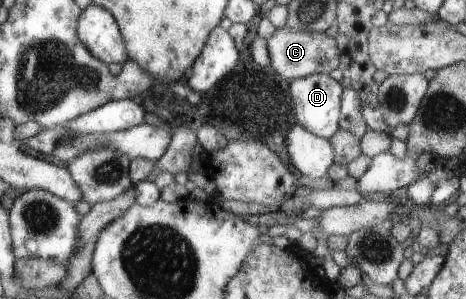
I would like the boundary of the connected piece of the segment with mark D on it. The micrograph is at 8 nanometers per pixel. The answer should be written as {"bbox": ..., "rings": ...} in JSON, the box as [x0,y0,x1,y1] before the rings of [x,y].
{"bbox":[290,73,344,140],"rings":[[[315,73],[295,79],[290,84],[293,104],[296,108],[296,123],[321,138],[329,140],[333,137],[340,130],[344,90],[342,83],[333,80],[328,73]]]}

